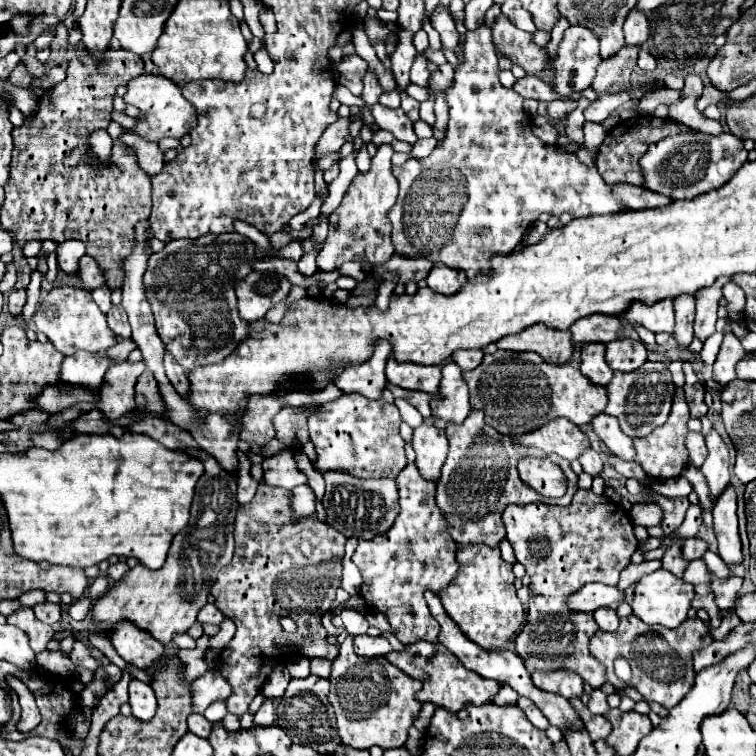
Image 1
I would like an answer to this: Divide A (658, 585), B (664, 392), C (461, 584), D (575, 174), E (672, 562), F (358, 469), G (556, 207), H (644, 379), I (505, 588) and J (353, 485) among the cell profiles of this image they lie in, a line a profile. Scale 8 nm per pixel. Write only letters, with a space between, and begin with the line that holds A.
A
B H
C I
D G
E
F
J

